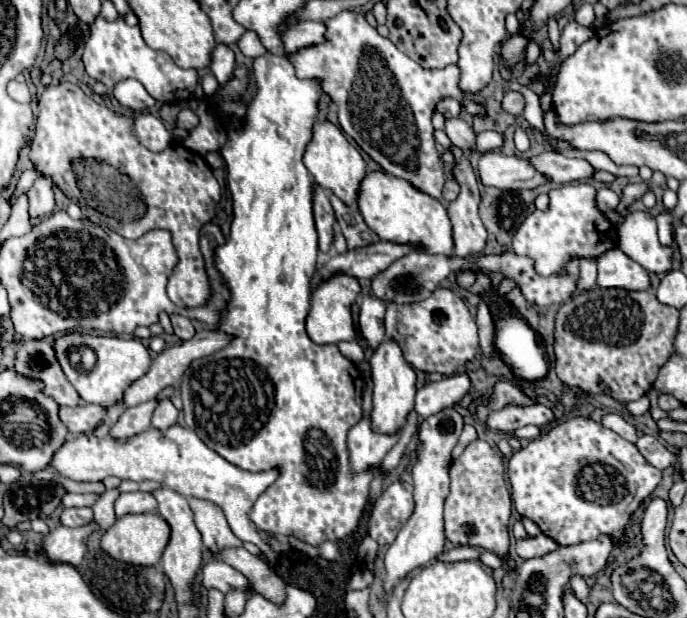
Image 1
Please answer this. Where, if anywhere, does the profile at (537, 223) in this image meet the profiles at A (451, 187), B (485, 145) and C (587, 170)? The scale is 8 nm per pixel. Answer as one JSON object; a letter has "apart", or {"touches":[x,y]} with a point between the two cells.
{"A":"apart","B":"apart","C":{"touches":[572,181]}}

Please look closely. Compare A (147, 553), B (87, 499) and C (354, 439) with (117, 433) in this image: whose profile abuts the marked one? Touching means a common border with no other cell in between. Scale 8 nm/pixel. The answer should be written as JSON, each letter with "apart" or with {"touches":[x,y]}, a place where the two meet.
{"A":"apart","B":"apart","C":"apart"}

